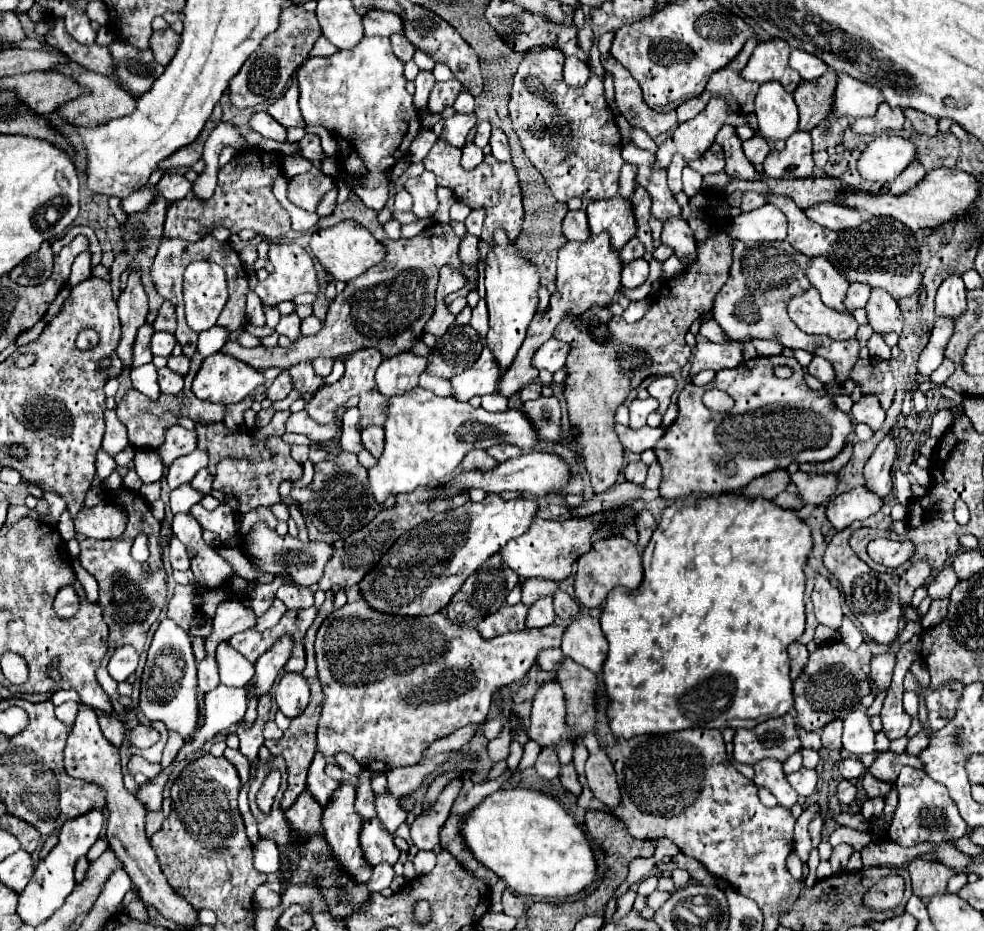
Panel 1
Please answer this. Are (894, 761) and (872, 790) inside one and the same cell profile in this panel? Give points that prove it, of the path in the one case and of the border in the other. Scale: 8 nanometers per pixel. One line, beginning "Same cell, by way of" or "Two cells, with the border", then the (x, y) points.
Two cells, with the border (867, 772), (872, 773), (872, 775), (874, 775), (876, 779), (880, 779), (880, 781), (886, 781), (886, 783), (892, 784)

